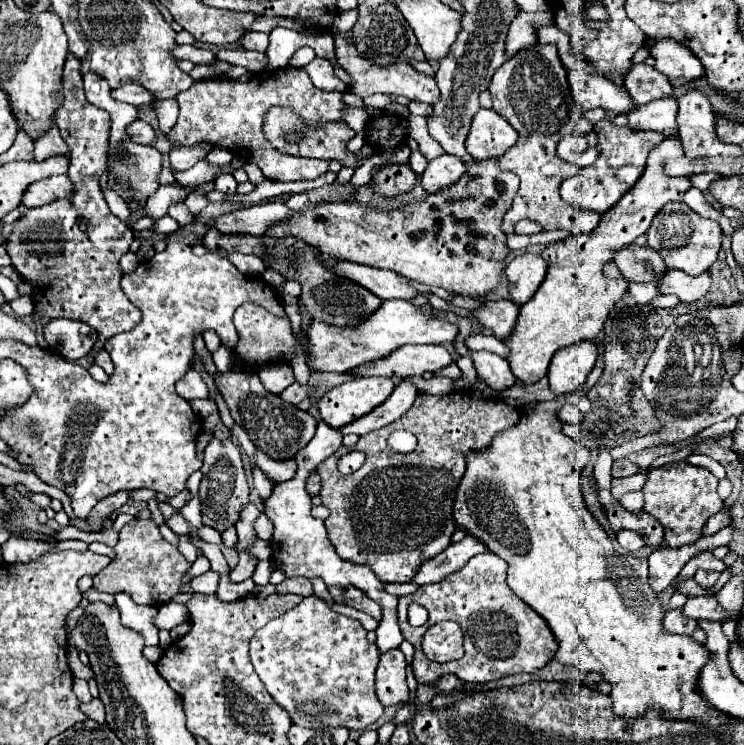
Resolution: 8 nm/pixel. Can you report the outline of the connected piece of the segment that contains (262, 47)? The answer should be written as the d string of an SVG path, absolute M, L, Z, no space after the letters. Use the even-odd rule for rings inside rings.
M251 31L251 33L245 33L239 43L245 49L249 49L249 51L261 51L261 53L265 53L267 51L267 45L269 45L269 35L267 33Z

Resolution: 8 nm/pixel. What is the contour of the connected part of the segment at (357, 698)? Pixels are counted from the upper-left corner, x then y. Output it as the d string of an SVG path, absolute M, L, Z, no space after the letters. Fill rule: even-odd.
M309 595L297 607L269 621L251 639L251 663L265 683L269 695L289 713L291 721L301 727L319 725L343 725L347 729L367 729L375 723L383 705L375 695L375 669L379 661L379 649L367 639L363 625L351 617L335 613L323 599Z

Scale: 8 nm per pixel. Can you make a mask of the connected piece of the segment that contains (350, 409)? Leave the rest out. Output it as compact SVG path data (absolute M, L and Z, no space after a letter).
M351 377L319 401L321 419L331 427L345 427L379 407L395 389L389 377Z

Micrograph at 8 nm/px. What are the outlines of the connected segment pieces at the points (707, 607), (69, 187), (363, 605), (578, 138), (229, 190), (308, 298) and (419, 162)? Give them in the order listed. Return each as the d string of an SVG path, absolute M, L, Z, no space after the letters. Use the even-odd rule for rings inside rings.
M689 597L685 603L685 615L693 619L707 619L707 621L725 621L727 611L719 607L715 597Z
M55 175L55 177L41 179L33 185L29 185L27 193L23 195L21 205L29 207L29 209L31 207L41 207L45 203L69 197L73 193L75 193L75 189L73 189L73 183L71 183L69 175Z
M347 587L347 589L343 589L343 593L345 593L345 605L369 613L377 621L381 619L381 607L379 607L379 603L375 603L373 599L369 599L367 595L363 595L363 591L359 591L355 587Z
M565 135L556 148L557 155L561 159L567 159L569 163L573 163L578 166L577 159L579 154L583 153L587 149L587 141L583 135Z
M225 173L225 175L219 175L215 179L215 189L225 193L225 195L235 195L235 189L237 189L237 181L233 179L231 173Z
M263 235L263 263L267 269L273 269L281 273L287 281L297 281L303 291L299 295L303 309L311 321L321 321L335 327L355 327L357 323L363 323L371 313L377 311L377 307L383 303L379 297L371 295L365 287L359 287L359 283L351 283L351 279L343 279L333 271L333 265L337 265L341 259L337 257L323 257L321 251L317 251L315 245L293 237L269 237Z
M413 149L413 151L411 151L411 159L409 159L409 167L411 167L417 175L421 175L421 171L427 167L427 159L425 159L425 155L423 155L421 151Z

